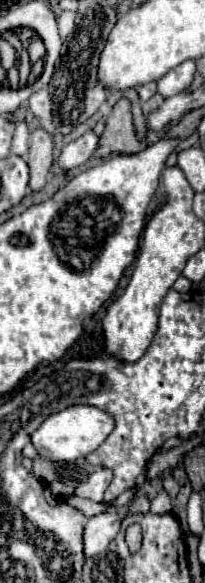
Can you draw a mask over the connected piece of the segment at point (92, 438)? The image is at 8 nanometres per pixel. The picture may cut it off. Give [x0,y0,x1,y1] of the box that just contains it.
[32,406,114,462]

